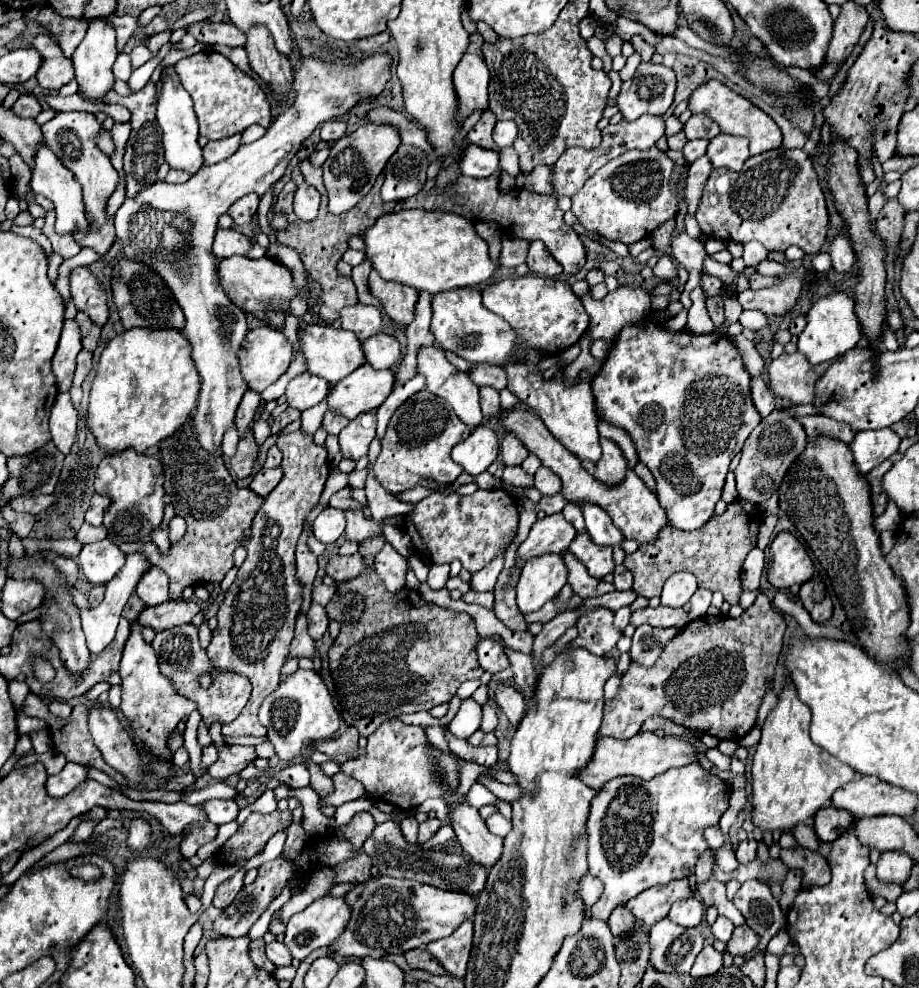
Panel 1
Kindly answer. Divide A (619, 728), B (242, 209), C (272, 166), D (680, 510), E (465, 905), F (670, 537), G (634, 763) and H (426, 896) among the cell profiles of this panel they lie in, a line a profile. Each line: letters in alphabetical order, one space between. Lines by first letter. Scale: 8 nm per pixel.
A
B
C
D
E H
F
G

